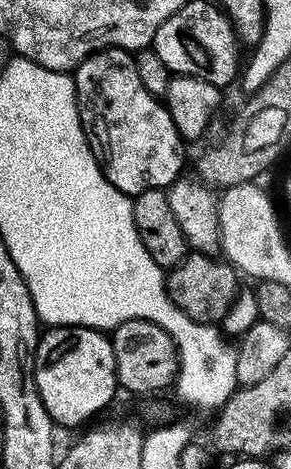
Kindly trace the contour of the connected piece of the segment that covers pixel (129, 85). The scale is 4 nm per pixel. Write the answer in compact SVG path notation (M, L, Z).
M107 46L88 55L72 71L72 77L84 136L99 168L116 189L135 196L149 189L166 190L183 177L184 139L172 124L165 101L144 88L131 51Z

